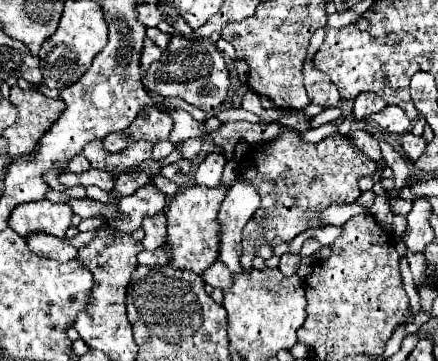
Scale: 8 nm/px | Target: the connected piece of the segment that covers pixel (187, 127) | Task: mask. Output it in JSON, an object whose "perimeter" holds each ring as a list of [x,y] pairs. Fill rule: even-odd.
{"perimeter":[[[176,110],[174,114],[170,114],[174,120],[174,134],[172,134],[172,142],[178,140],[188,140],[188,138],[196,138],[196,136],[204,136],[206,128],[198,122],[194,122],[194,118],[190,118],[190,114],[186,114],[184,110]]]}

